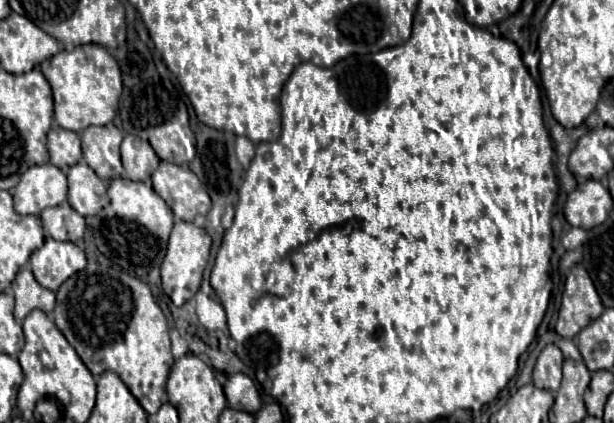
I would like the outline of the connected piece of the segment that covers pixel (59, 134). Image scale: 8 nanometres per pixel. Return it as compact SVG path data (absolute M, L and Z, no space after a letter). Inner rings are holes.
M53 127L47 135L47 149L51 155L51 163L59 169L67 169L81 161L81 141L73 131Z

